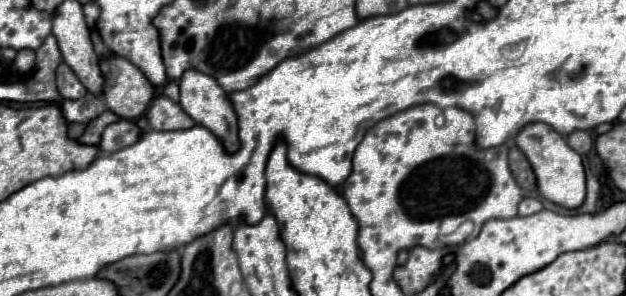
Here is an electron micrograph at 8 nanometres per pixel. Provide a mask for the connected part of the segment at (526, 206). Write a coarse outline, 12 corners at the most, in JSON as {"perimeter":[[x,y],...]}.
{"perimeter":[[524,198],[518,216],[530,216],[542,210],[538,198]]}

